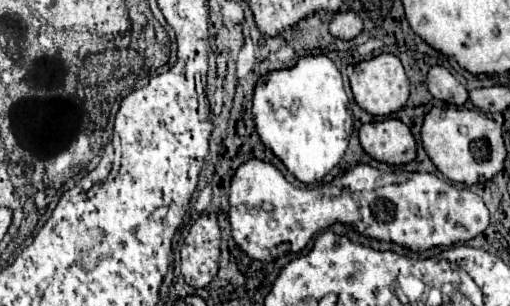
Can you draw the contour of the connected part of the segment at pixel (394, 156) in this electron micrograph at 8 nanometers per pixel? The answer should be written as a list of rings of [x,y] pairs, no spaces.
[[[384,119],[362,125],[360,145],[370,157],[384,163],[404,165],[416,159],[414,135],[400,119]]]

